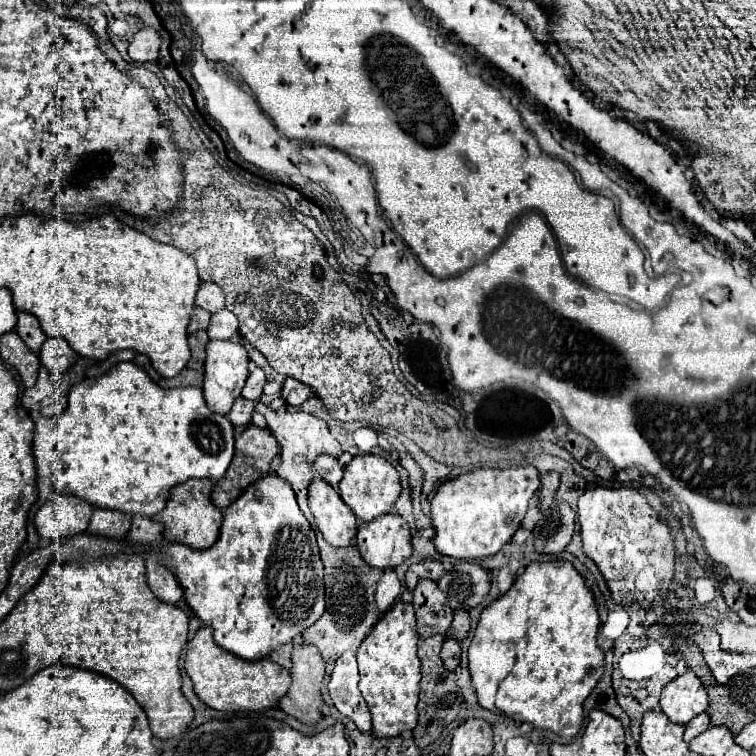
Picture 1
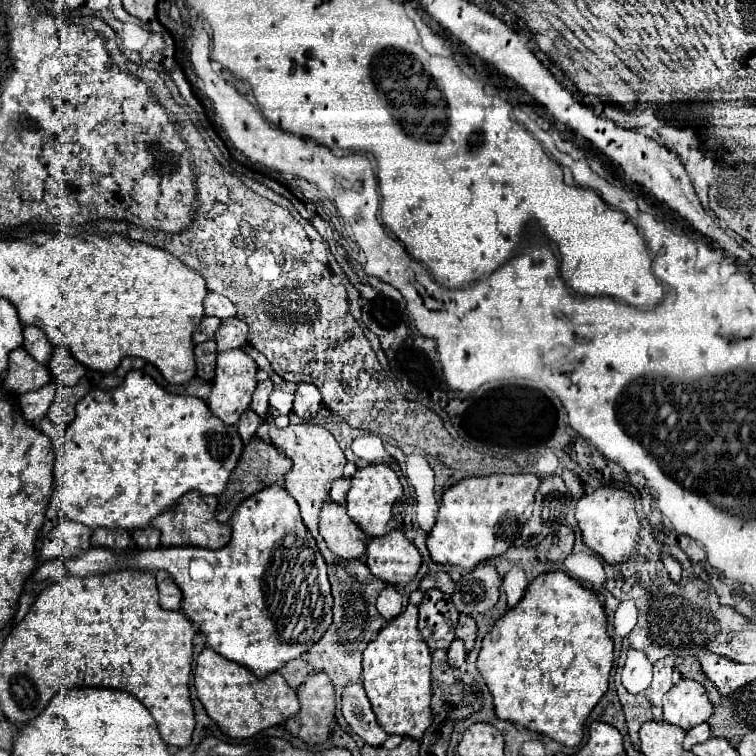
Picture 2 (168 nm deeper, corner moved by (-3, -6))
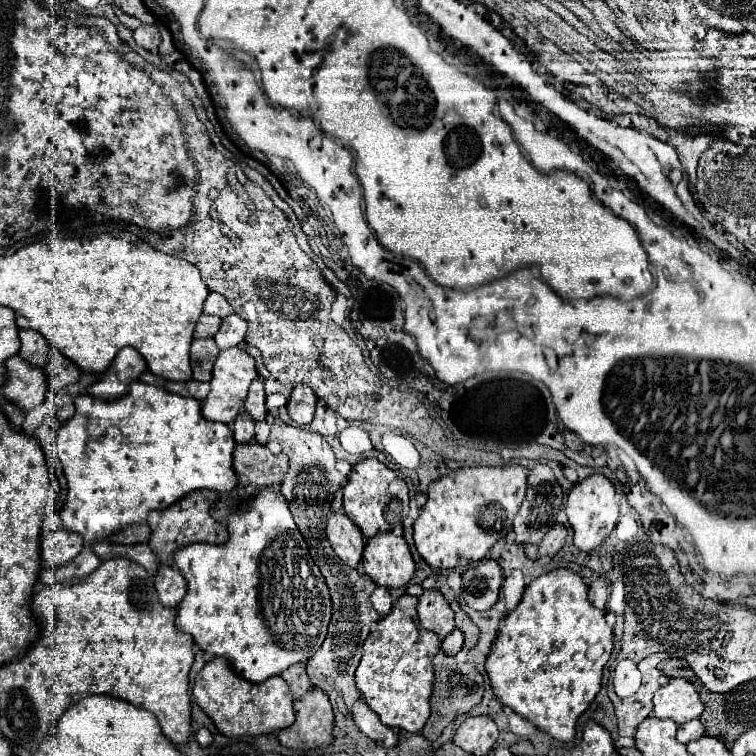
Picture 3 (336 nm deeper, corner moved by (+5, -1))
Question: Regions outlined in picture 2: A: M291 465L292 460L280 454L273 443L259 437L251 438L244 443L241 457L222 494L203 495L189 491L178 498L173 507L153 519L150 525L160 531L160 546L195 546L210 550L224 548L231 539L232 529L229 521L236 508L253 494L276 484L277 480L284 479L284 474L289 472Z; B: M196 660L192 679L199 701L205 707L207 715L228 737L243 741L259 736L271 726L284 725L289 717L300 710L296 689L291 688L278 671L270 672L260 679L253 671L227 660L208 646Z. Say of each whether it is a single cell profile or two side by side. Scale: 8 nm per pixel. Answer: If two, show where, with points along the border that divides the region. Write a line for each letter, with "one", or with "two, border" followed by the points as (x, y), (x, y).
A: two, border (219, 496), (218, 506), (214, 511), (215, 517), (219, 522), (228, 522)
B: one

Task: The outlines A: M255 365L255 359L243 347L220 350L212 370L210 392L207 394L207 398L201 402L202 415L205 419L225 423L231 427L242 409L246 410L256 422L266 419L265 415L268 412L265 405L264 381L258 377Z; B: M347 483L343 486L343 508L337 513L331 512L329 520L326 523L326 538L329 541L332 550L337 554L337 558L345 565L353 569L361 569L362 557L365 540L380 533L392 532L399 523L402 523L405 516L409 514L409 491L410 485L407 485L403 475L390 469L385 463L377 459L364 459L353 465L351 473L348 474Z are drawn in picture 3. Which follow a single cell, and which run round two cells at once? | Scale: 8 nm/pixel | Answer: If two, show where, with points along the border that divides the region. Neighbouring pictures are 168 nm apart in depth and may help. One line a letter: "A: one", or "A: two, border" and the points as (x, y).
A: two, border (258, 377), (249, 386), (243, 408)
B: two, border (343, 509), (344, 514), (360, 530), (365, 539)

